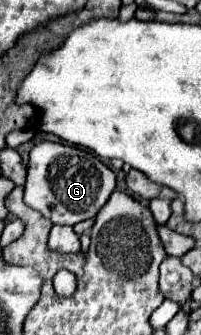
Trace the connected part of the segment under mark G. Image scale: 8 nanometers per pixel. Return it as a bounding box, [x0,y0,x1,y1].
[24,141,116,225]

